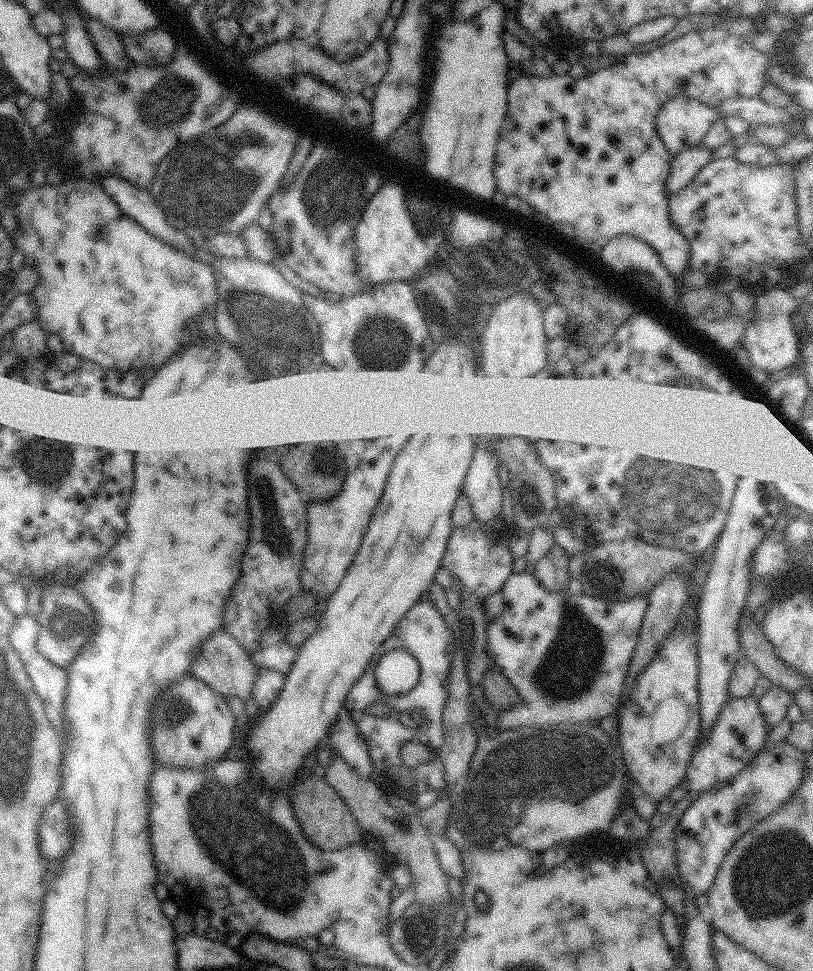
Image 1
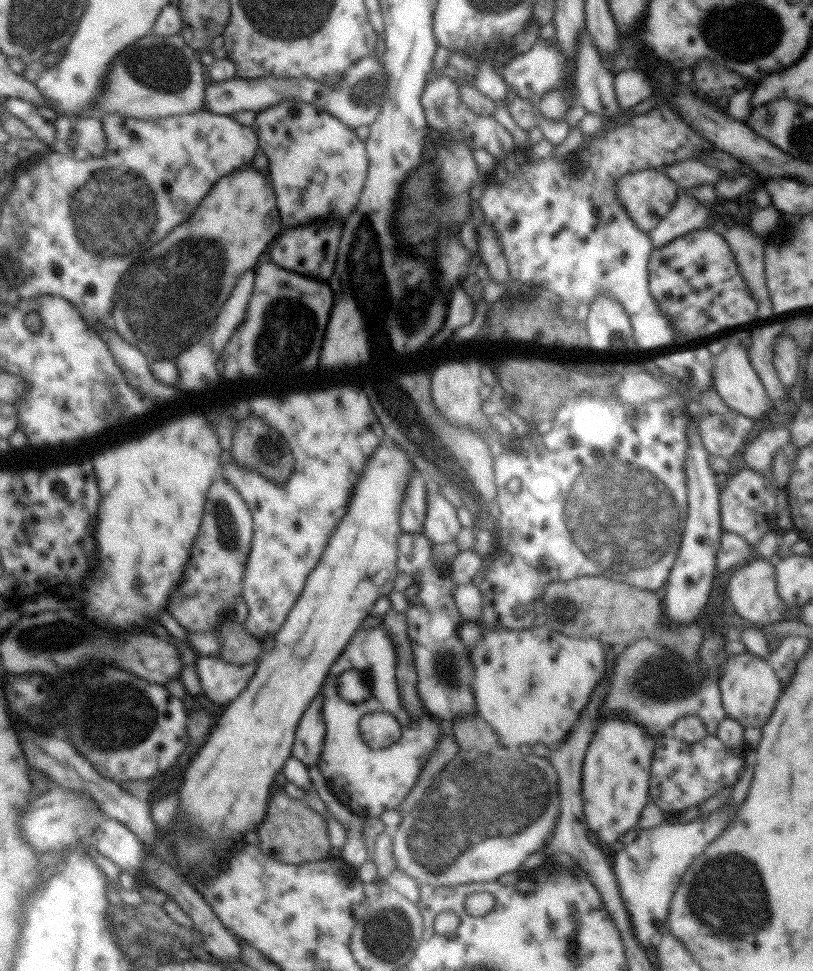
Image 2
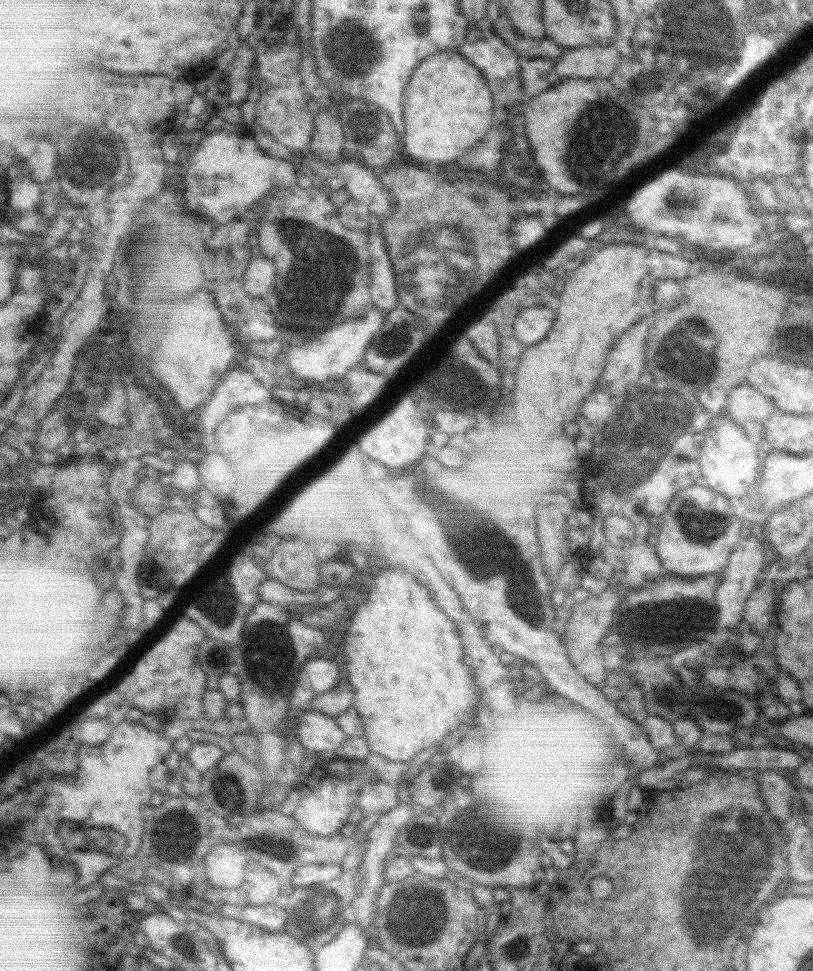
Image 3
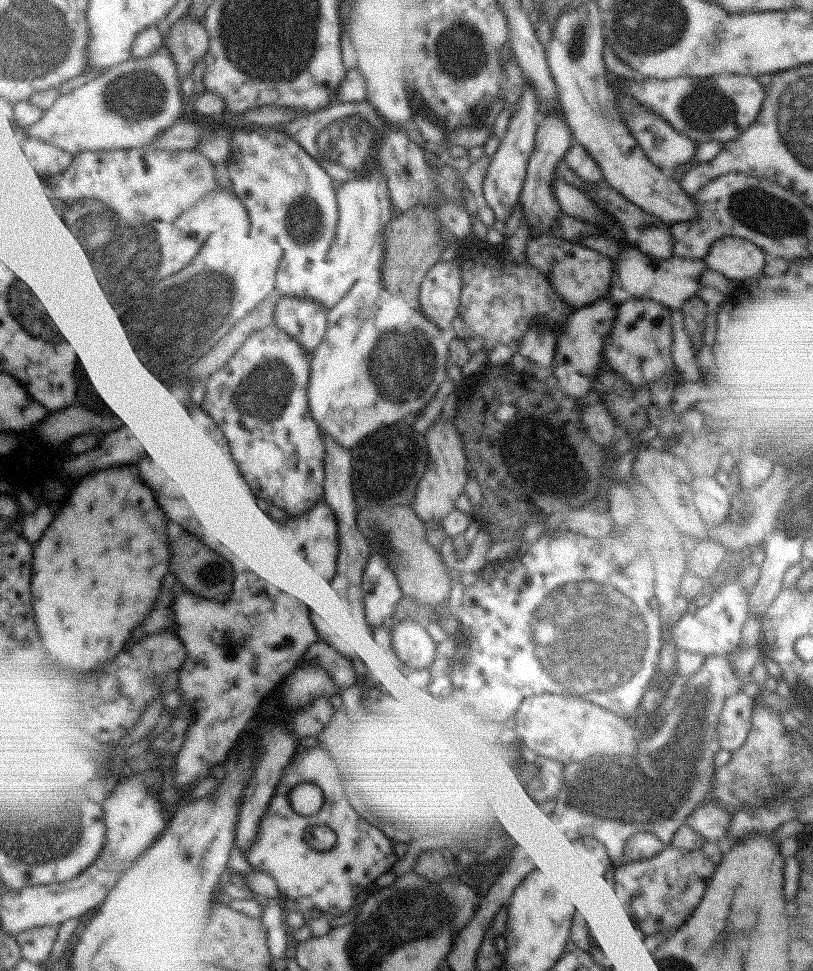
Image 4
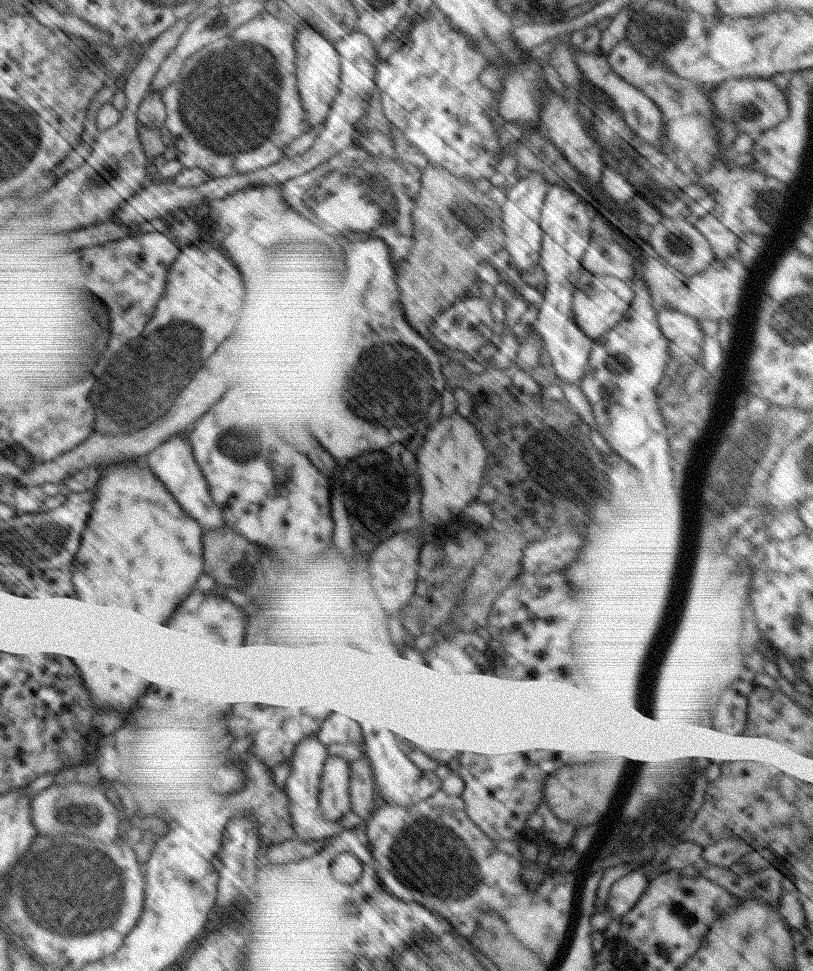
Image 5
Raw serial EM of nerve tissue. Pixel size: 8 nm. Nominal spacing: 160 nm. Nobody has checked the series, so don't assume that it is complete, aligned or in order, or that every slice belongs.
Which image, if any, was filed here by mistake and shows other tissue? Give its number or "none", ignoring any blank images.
3

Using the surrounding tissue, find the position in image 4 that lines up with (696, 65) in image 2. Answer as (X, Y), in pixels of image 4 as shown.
(644, 142)

